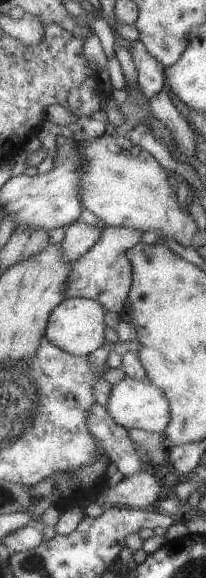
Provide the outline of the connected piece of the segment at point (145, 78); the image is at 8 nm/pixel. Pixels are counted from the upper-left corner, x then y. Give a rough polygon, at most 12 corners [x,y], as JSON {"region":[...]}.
{"region":[[143,41],[128,51],[137,83],[152,100],[165,88],[166,67]]}

